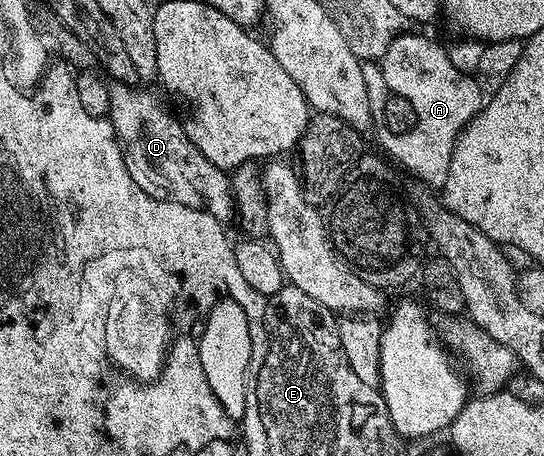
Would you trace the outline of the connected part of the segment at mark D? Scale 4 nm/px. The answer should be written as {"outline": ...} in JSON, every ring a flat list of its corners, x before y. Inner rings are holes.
{"outline":[[112,82,109,86,109,97,111,98,111,124,115,127,115,138,119,140,130,166,134,168,140,176,152,179,159,187,164,187,164,192,169,193,170,198,175,202,185,205,189,209,197,209,212,215,214,219,227,221,227,218,236,214,235,197,231,191,231,181,228,172,222,171,213,161,197,149,189,141,185,133,182,122,178,118,174,119,153,96,147,91,138,91,138,86,129,83]]}

